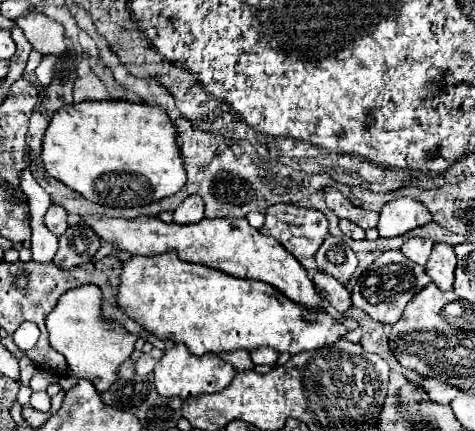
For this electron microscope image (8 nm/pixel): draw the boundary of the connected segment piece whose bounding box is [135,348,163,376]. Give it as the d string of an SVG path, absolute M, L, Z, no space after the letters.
M153 348L149 354L143 354L143 356L135 362L135 372L137 372L139 376L145 376L145 374L153 372L153 368L155 368L155 364L157 364L157 360L159 360L161 356L163 356L163 352L157 350L157 348Z

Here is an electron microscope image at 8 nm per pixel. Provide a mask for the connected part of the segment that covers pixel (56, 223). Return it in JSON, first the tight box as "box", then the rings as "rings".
{"box":[45,206,67,236],"rings":[[[51,206],[49,210],[47,210],[47,214],[45,214],[45,226],[55,234],[55,236],[61,236],[61,234],[65,234],[65,230],[67,230],[67,212],[65,212],[65,208],[61,208],[61,206]]]}

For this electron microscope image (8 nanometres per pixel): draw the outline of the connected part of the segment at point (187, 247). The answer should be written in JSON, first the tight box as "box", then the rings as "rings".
{"box":[81,216,323,310],"rings":[[[81,216],[81,222],[93,228],[103,242],[115,246],[115,250],[123,250],[127,254],[141,254],[141,256],[155,256],[163,252],[177,252],[179,260],[203,264],[215,270],[221,270],[235,278],[249,278],[271,284],[289,300],[299,304],[305,310],[323,310],[321,296],[315,290],[315,284],[307,276],[305,268],[277,244],[277,240],[259,234],[245,218],[225,218],[225,220],[209,220],[203,218],[197,224],[179,226],[179,224],[165,224],[159,218],[145,218],[139,216],[135,220],[123,218],[107,218],[107,216]]]}

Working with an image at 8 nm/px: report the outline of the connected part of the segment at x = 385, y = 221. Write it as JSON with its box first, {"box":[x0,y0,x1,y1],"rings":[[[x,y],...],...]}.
{"box":[377,198,431,238],"rings":[[[397,198],[383,206],[377,228],[381,238],[395,238],[413,228],[425,226],[431,220],[431,212],[421,202],[413,198]]]}

